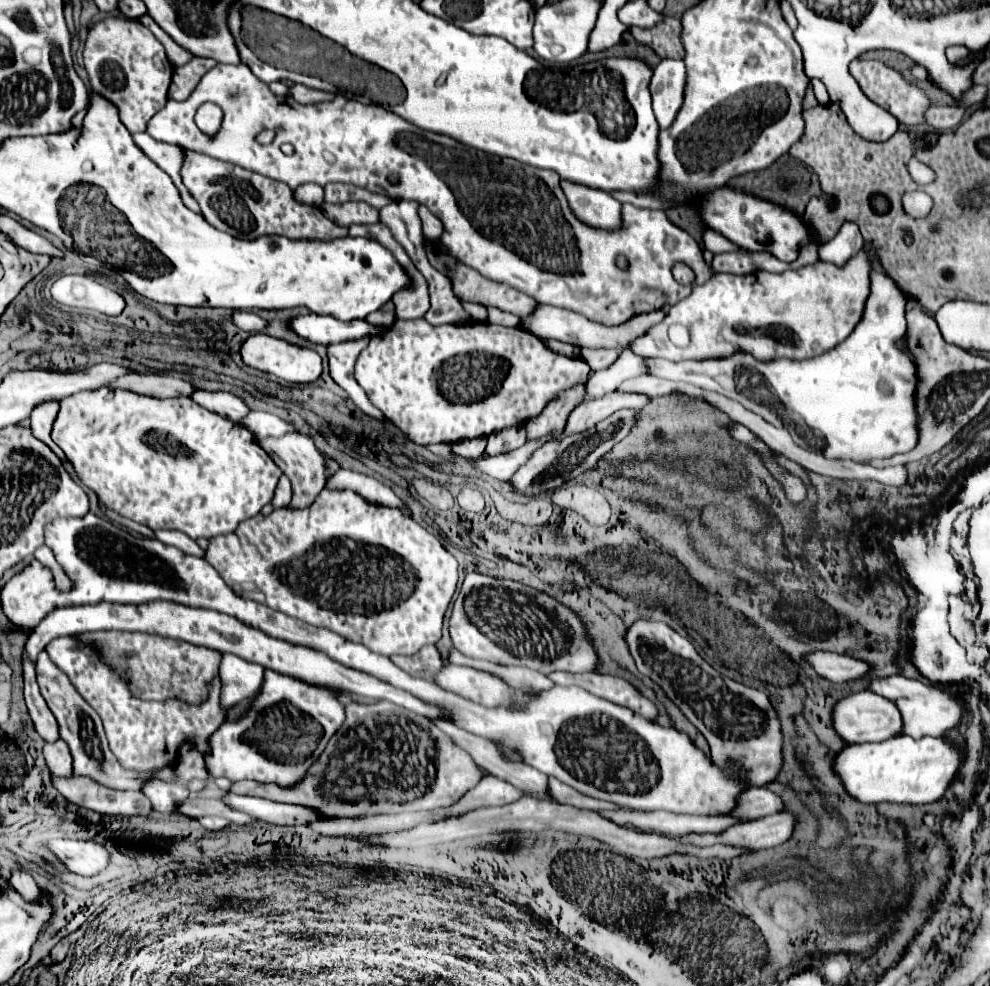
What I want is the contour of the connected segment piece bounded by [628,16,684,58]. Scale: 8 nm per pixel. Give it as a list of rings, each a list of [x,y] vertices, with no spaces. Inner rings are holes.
[[[666,16],[666,20],[662,24],[658,24],[658,28],[650,28],[650,30],[642,30],[642,28],[628,28],[628,32],[640,42],[650,46],[660,58],[684,58],[684,46],[680,40],[682,34],[682,24],[676,18]]]

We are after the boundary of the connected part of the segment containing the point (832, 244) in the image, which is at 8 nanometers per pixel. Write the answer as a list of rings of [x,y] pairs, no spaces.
[[[846,222],[838,234],[818,248],[818,260],[844,266],[850,258],[854,258],[864,248],[862,234],[854,222]]]

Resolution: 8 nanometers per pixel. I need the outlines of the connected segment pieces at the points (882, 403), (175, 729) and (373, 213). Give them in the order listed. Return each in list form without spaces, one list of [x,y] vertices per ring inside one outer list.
[[[874,264],[870,270],[870,296],[860,322],[844,342],[820,356],[810,360],[776,358],[770,362],[756,360],[748,352],[682,362],[652,358],[646,360],[646,372],[728,396],[760,414],[766,422],[786,428],[798,446],[828,458],[854,462],[890,458],[910,452],[918,440],[914,410],[918,378],[914,362],[908,354],[902,354],[904,306],[904,292]]]
[[[64,636],[52,640],[46,646],[46,652],[62,668],[80,696],[98,712],[104,722],[104,730],[108,736],[108,744],[112,754],[118,758],[122,768],[136,772],[156,772],[166,766],[174,766],[178,760],[178,752],[182,744],[190,742],[202,756],[210,754],[210,736],[224,724],[226,712],[220,706],[220,676],[208,682],[208,696],[202,704],[192,706],[184,704],[178,698],[168,698],[166,702],[140,700],[130,692],[128,682],[114,672],[112,666],[100,660],[98,648],[94,644],[84,644],[74,636]]]
[[[344,202],[344,204],[322,204],[324,216],[334,220],[336,224],[350,226],[350,224],[376,224],[380,222],[378,210],[366,202]]]

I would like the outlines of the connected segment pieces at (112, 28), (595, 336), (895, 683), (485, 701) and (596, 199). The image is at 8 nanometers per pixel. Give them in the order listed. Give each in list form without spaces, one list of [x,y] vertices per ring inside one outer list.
[[[108,16],[94,24],[84,46],[84,68],[92,92],[110,100],[118,108],[120,122],[130,134],[144,132],[146,122],[160,112],[168,100],[172,64],[164,54],[164,46],[138,20]]]
[[[538,304],[528,316],[522,316],[518,322],[518,328],[532,332],[538,338],[554,338],[566,344],[574,344],[574,346],[588,346],[588,348],[614,348],[618,344],[622,344],[624,348],[630,344],[630,340],[634,340],[634,336],[640,336],[646,328],[658,324],[664,318],[662,310],[654,310],[648,314],[638,314],[634,316],[630,322],[624,322],[620,326],[604,326],[604,324],[596,324],[592,320],[586,320],[582,314],[576,314],[572,310],[566,308],[556,308],[556,306],[546,306],[546,304]]]
[[[886,676],[886,678],[872,678],[868,682],[868,690],[892,700],[900,714],[902,714],[902,732],[912,736],[914,740],[924,736],[942,736],[948,728],[954,728],[962,718],[962,706],[942,688],[932,684],[922,684],[918,680],[908,680],[904,676]]]
[[[446,664],[436,676],[436,684],[442,690],[454,692],[462,698],[480,702],[482,706],[490,706],[490,708],[498,704],[512,704],[512,702],[526,700],[524,692],[514,692],[494,674],[480,672],[466,666]]]
[[[560,180],[560,186],[570,202],[570,208],[574,214],[590,224],[590,226],[602,226],[602,228],[618,228],[620,220],[620,208],[622,204],[608,196],[608,192],[590,188],[584,184],[576,184],[570,180]]]

